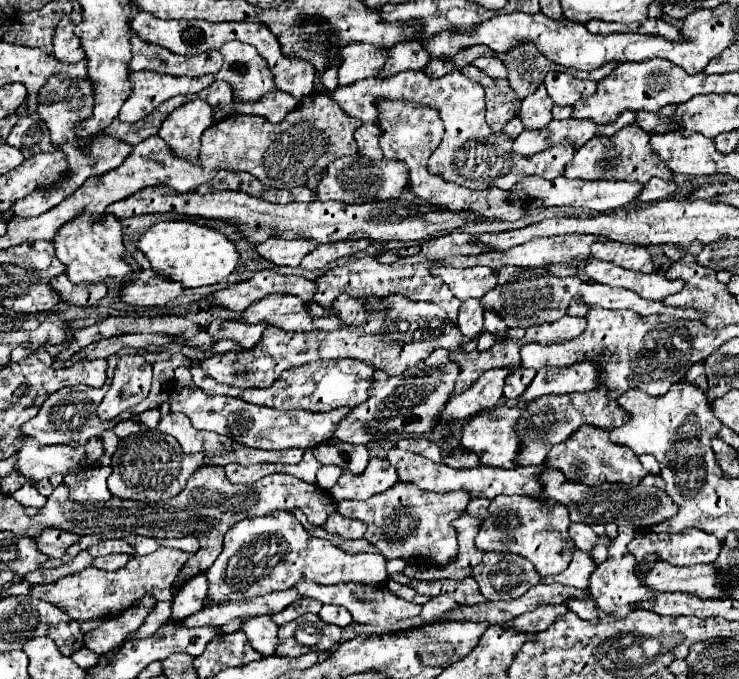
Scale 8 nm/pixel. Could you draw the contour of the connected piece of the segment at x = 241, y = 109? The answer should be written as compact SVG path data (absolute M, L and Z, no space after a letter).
M271 92L255 104L235 102L235 114L255 114L255 116L265 116L271 122L281 122L297 104L299 100L293 100L293 96L285 92Z

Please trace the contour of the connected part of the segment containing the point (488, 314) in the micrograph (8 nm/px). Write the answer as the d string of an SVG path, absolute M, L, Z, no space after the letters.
M485 310L485 330L491 332L491 334L495 334L497 330L503 330L503 328L507 328L507 326L501 324L501 320L497 318L497 314L493 314L491 310Z

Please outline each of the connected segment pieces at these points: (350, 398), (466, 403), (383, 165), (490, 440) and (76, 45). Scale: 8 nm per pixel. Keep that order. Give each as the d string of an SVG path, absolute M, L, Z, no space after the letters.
M317 360L305 366L289 368L285 370L269 388L253 388L253 390L243 390L243 388L229 388L229 396L241 398L251 404L259 406L269 406L277 410L309 410L309 412L329 412L339 406L351 406L355 408L357 404L363 404L369 394L371 378L373 378L375 368L359 362L359 360Z
M495 368L483 372L481 378L467 392L449 400L441 412L441 420L463 420L477 414L483 408L493 408L503 396L503 382L511 368Z
M361 154L345 156L341 160L333 160L333 164L327 166L325 176L321 178L321 184L317 186L317 198L321 202L325 200L339 200L347 204L363 204L373 200L389 200L399 198L399 194L405 190L409 182L409 168L401 160L371 160Z
M497 406L495 410L477 414L475 418L463 424L463 434L461 434L463 448L475 452L479 460L487 466L517 468L517 452L521 452L517 444L517 424L519 424L521 412L523 408L519 406Z
M69 12L69 16L63 16L63 20L55 28L53 36L53 56L61 62L79 62L85 58L85 50L81 48L81 42L75 36L75 26L81 22L79 12Z

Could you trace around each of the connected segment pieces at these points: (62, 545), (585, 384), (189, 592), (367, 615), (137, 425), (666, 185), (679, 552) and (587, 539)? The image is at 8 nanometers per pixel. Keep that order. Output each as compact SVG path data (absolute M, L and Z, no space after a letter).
M45 528L45 532L41 532L41 536L35 538L37 548L49 558L61 558L67 552L67 548L77 540L79 540L77 534L61 532L59 528Z
M591 360L573 364L573 368L541 368L521 394L523 402L531 402L543 394L565 394L565 392L589 392L601 384L601 368Z
M197 574L189 582L185 582L179 594L173 598L171 620L181 620L189 614L199 612L203 608L205 598L207 598L207 580L205 580L205 574Z
M303 580L301 584L297 584L295 588L301 596L309 596L319 600L321 604L339 604L343 608L347 608L353 616L355 622L363 622L363 624L371 624L371 626L385 626L385 624L393 624L411 616L417 616L421 612L421 608L417 604L411 604L407 600L397 598L393 592L387 590L387 584L373 584L373 586L365 586L365 584L337 584L337 586L323 586L323 584L313 584L309 580Z
M127 418L127 420L121 420L121 422L115 426L115 434L117 434L119 438L125 438L125 436L129 436L129 434L137 434L141 428L143 428L143 424L141 424L139 420Z
M653 178L645 184L639 200L649 202L649 200L663 200L667 196L671 196L677 190L675 180L661 180L661 178Z
M687 530L679 534L647 532L629 542L629 552L641 562L649 554L657 554L663 562L673 566L711 564L719 554L719 540L701 530Z
M575 524L575 526L571 526L569 528L569 536L571 536L571 540L575 542L575 548L579 548L581 552L585 550L585 552L589 552L589 556L591 556L591 552L593 552L593 548L597 546L597 534L593 532L593 528L591 526L585 526L585 524Z

